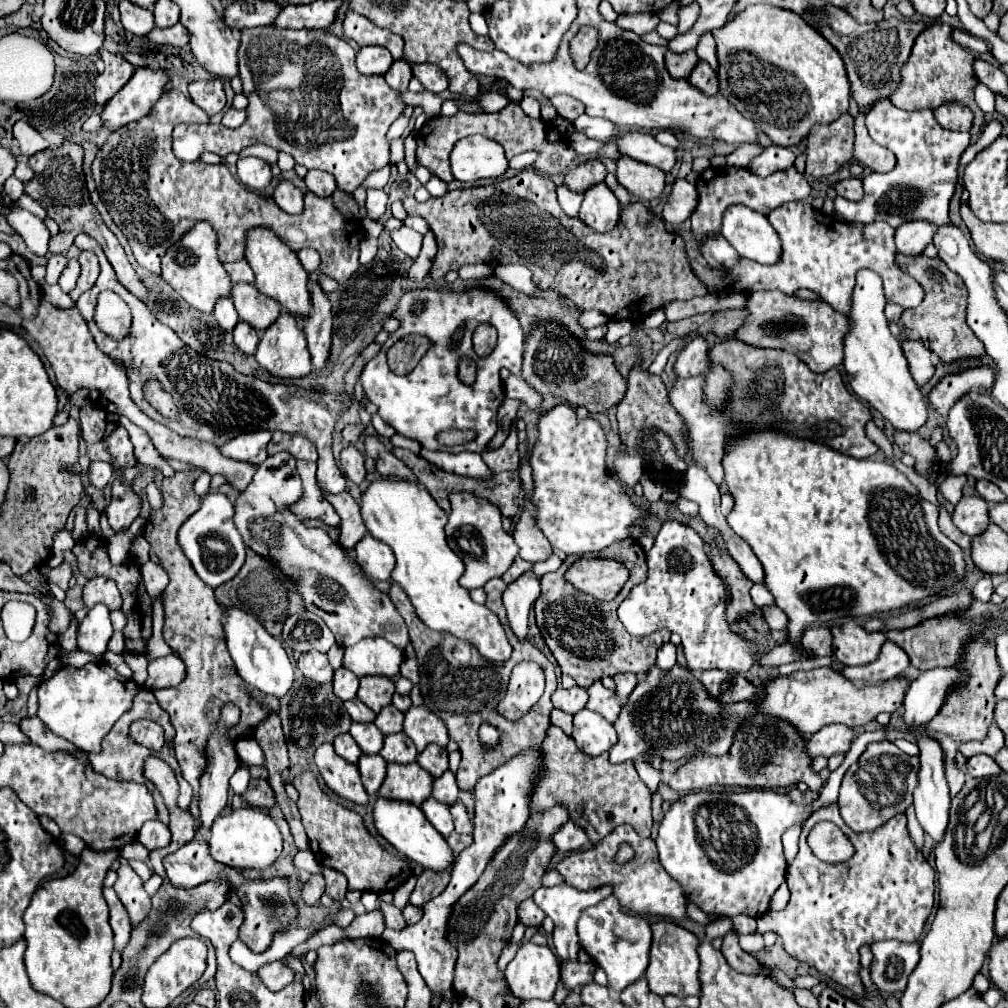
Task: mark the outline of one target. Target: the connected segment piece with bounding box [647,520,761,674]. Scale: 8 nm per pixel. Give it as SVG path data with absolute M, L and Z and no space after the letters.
M667 520L663 522L653 548L647 552L649 574L661 574L659 580L667 580L669 596L669 618L665 628L677 632L683 642L683 652L687 666L695 670L727 670L727 672L747 672L753 664L753 652L761 646L745 642L739 634L729 630L725 620L727 606L727 588L721 578L711 568L711 562L705 552L705 542L701 536L685 522Z

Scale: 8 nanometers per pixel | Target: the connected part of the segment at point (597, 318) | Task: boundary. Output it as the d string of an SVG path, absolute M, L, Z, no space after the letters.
M583 312L583 314L579 316L579 322L581 322L581 326L585 326L585 328L593 328L593 326L599 326L599 324L607 322L607 318L605 318L601 312Z

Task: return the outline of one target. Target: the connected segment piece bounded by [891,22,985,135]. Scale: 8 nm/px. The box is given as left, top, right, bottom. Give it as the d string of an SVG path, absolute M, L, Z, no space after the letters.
M937 22L927 26L923 34L917 36L911 56L907 64L901 68L901 82L897 84L897 90L891 94L891 102L903 110L923 110L923 108L935 110L941 104L959 102L975 114L969 134L979 134L985 124L985 114L973 100L973 86L975 86L973 76L975 76L973 54L959 42L955 42L953 28L949 24Z

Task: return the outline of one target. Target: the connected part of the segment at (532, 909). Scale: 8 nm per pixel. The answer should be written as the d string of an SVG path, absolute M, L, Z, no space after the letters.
M527 898L523 904L519 904L517 914L519 914L519 920L521 920L525 926L539 926L541 920L545 918L545 912L543 912L541 908L537 908L531 898Z

